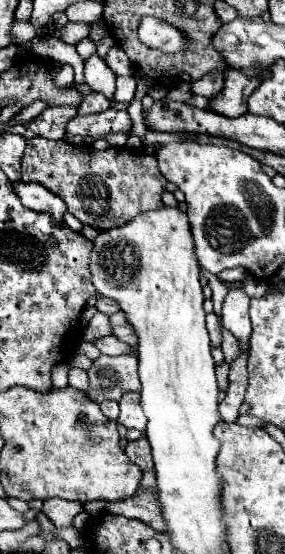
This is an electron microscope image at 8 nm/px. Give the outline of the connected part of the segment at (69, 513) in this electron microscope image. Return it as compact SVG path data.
M49 498L43 504L43 514L57 526L66 528L73 526L74 517L80 513L83 505L77 501L68 501L63 498Z

